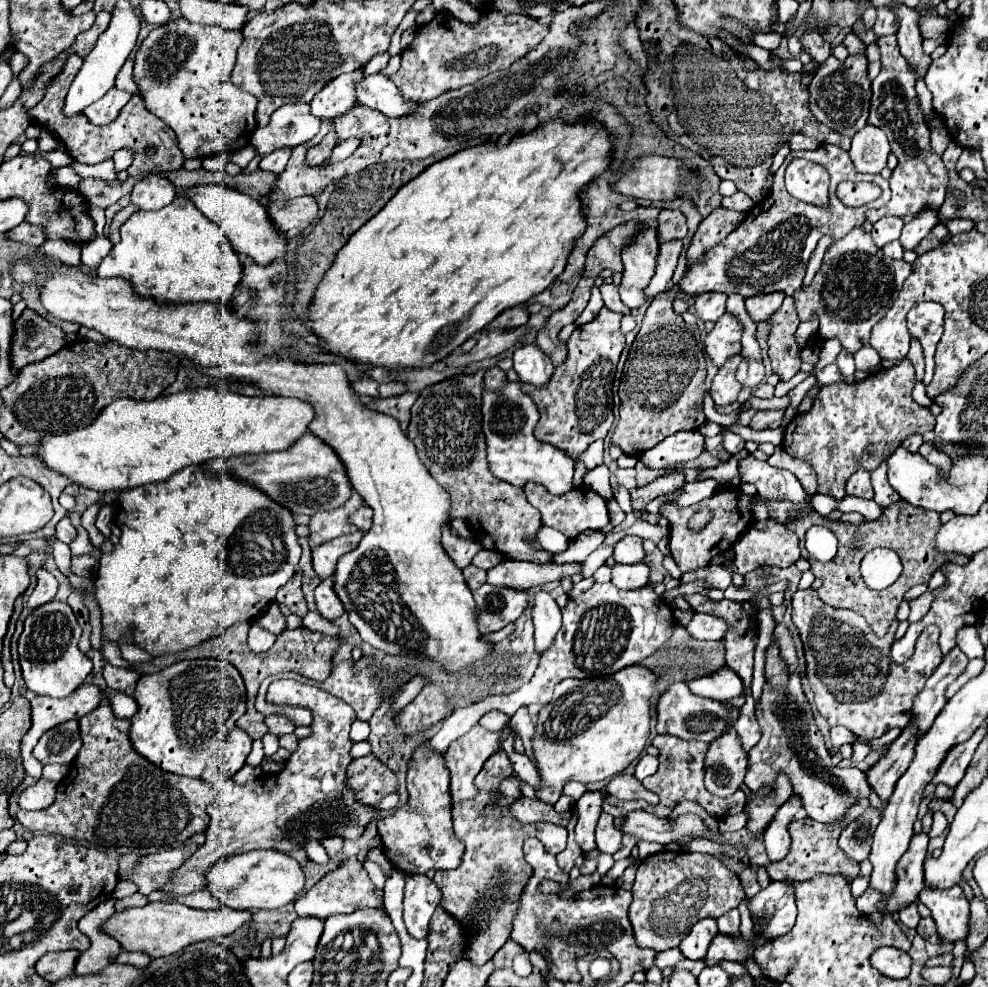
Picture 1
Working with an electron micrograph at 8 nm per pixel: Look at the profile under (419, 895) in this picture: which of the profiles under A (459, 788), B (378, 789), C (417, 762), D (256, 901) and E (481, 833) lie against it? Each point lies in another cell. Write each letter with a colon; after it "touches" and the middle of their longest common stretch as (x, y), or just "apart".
A: apart
B: apart
C: touches (416, 873)
D: apart
E: touches (439, 889)

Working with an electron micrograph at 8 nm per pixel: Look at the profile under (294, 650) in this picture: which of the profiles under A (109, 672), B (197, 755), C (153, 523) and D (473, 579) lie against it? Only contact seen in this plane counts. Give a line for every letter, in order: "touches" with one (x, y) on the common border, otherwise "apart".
A: touches (135, 670)
B: touches (209, 657)
C: touches (202, 641)
D: apart

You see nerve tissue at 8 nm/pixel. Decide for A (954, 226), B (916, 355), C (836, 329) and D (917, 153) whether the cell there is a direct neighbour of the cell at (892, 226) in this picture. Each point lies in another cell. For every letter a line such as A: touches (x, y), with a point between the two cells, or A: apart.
A: apart
B: apart
C: touches (874, 242)
D: touches (888, 215)

